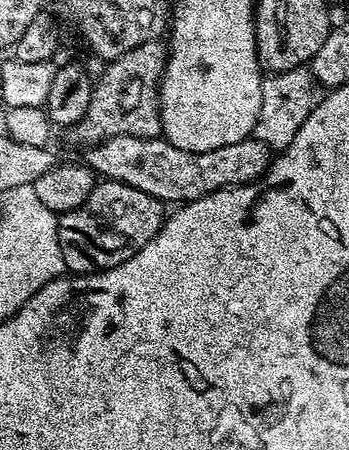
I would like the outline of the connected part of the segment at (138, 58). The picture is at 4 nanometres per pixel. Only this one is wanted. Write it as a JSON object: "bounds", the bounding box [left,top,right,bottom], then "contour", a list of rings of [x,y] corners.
{"bounds":[69,40,164,148],"contour":[[[158,40],[132,48],[132,52],[124,52],[119,58],[109,59],[103,65],[106,67],[102,75],[93,83],[88,110],[80,121],[69,127],[71,140],[81,148],[89,148],[116,136],[159,137],[162,124],[158,117],[156,91],[163,65],[164,46]]]}

